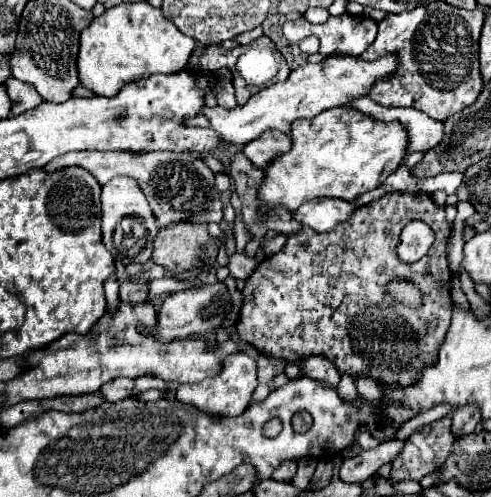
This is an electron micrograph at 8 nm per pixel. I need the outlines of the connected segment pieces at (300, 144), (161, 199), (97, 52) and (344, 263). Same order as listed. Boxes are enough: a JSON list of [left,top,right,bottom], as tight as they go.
[[257,107,407,219],[43,151,223,229],[77,1,195,97],[235,193,451,385]]

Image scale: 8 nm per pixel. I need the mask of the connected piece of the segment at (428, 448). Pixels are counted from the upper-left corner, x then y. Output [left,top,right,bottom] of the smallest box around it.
[391,417,455,481]

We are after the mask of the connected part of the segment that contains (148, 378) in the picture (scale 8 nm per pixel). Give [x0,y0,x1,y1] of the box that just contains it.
[135,375,169,391]

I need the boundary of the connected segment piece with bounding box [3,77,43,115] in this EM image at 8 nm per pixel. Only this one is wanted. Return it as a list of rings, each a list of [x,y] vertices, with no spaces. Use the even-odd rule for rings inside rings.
[[[9,77],[3,85],[7,87],[7,93],[9,93],[9,99],[13,103],[15,115],[21,115],[21,113],[29,111],[31,107],[37,107],[43,101],[41,95],[35,91],[35,87],[29,87],[29,83],[21,83],[21,81]]]

